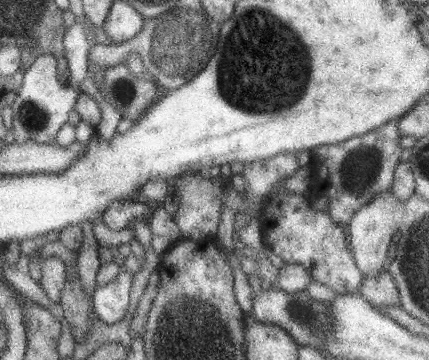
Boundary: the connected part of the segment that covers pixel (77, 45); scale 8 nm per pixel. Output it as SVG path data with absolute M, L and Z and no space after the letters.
M83 17L75 18L74 23L65 28L61 38L63 57L69 76L67 84L76 92L78 92L78 83L86 78L86 73L89 71L88 42L84 37L82 19Z

